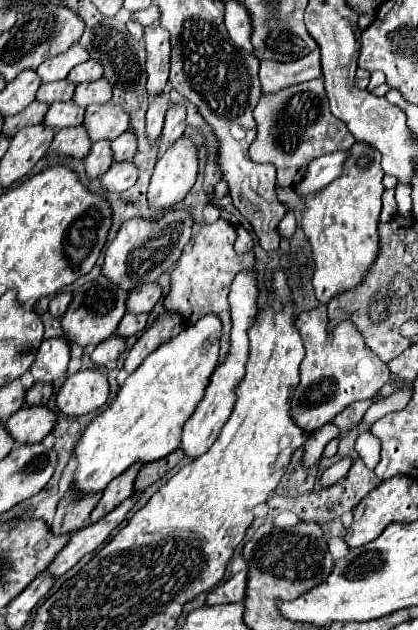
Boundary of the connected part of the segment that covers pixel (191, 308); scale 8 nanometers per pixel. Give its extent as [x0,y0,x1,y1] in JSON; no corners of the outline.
[164,218,254,362]

